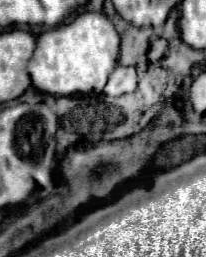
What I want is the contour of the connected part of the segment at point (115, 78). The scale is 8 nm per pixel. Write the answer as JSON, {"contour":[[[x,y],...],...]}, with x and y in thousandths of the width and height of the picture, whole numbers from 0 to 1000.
{"contour":[[[568,253],[558,276],[529,292],[529,315],[510,331],[510,370],[578,377],[578,370],[607,370],[607,362],[646,362],[655,346],[665,346],[655,261]]]}

